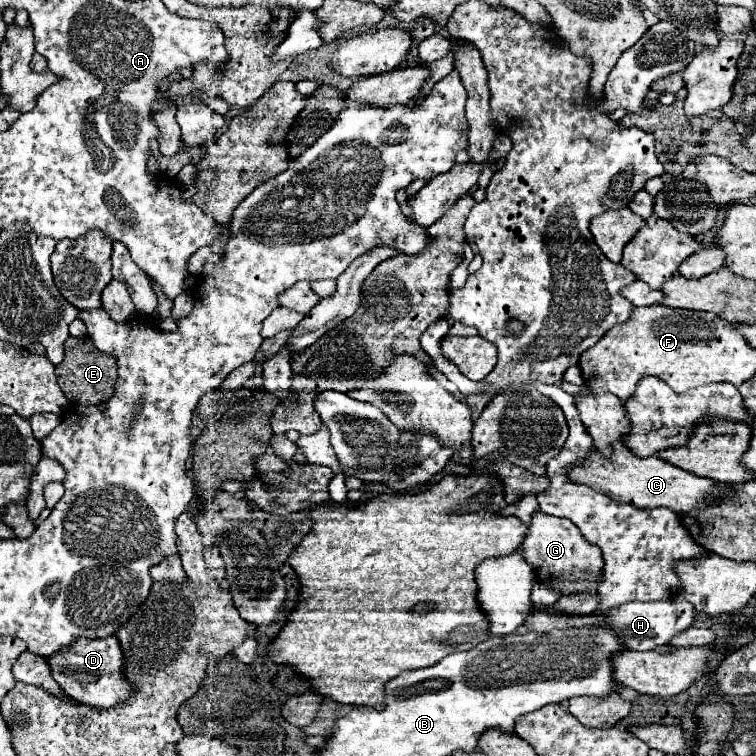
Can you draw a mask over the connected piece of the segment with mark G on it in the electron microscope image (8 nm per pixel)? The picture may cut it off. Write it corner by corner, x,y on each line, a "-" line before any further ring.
541,511
533,515
533,521
529,525
529,533
523,541
523,557
527,563
533,565
541,581
549,579
545,583
555,589
561,589
565,595
575,591
595,591
597,577
601,575
601,567
603,567
603,557
599,547
587,543
587,539
579,535
579,529
569,519
551,517

